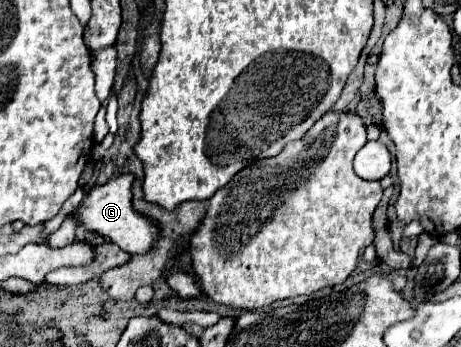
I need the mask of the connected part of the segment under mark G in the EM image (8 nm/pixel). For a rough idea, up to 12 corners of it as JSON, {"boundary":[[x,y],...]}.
{"boundary":[[132,174],[94,186],[72,216],[128,254],[158,226],[132,208]]}

